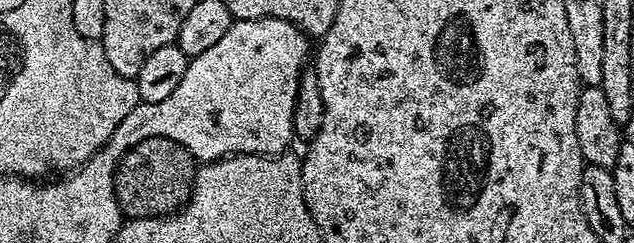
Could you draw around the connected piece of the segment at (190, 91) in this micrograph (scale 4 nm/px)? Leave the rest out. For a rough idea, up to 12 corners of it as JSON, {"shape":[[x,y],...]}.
{"shape":[[246,18],[190,58],[139,134],[202,163],[294,141],[310,39]]}

